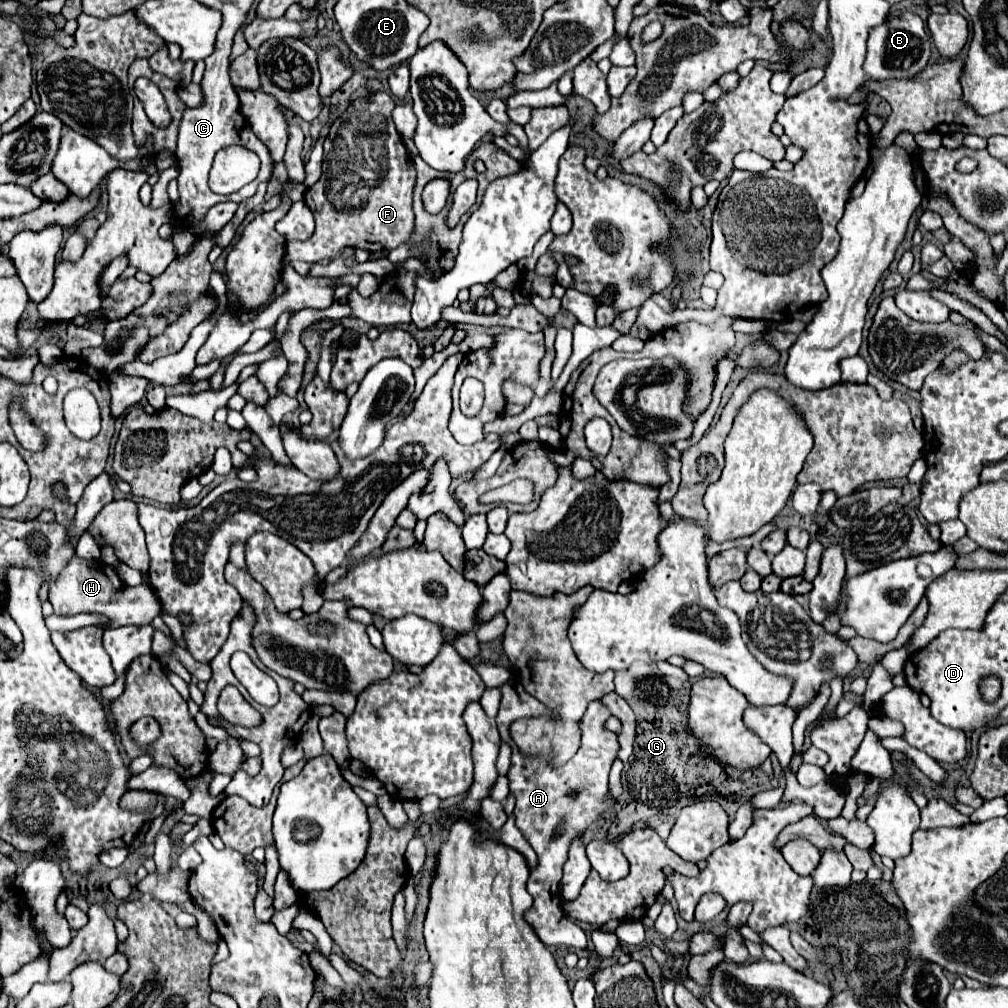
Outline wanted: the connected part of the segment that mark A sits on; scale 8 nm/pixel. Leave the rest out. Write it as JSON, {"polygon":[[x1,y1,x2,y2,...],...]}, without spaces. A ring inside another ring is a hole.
{"polygon":[[510,678,502,690,502,702,500,712,496,716,498,730,502,736,502,742,512,748,512,768,508,772,510,778,510,790,516,796,516,826,524,834,524,838,530,842,534,852,538,854,538,866,530,870,528,878,528,892,534,898,534,904,530,910,526,910,526,922,532,926,534,934,546,944,546,946,572,946,572,948,586,948,588,938,584,930,568,920,562,910,562,896,560,896,560,878,562,878,562,866,568,860,568,848,570,840,584,832,614,800,606,798,608,792,608,772,614,762,614,756,618,752,618,736,614,732,604,730,604,722,610,718,608,708,604,708,602,702,590,704,586,714,580,720,582,730,582,744,574,758,570,758,564,766,552,768,546,758,530,758,522,756,520,750,510,738,510,726,513,722,522,718,531,718,548,713,545,706,528,694,521,682,516,678],[568,790,578,792,578,800,570,800,566,796]]}

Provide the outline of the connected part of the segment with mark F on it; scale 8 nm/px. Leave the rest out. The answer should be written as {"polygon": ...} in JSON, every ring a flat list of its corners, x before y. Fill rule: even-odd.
{"polygon":[[376,92,366,100,354,100,350,104,350,110,346,110,344,118,346,122,340,124,340,118,332,124,330,136,324,142,324,160,322,160,322,176,320,180,306,190,304,202,310,206,316,218,316,230,310,240,304,242,286,242,286,260,302,260,302,262,318,262,318,260,332,260,336,254,340,254,342,248,364,248,370,254,382,252,382,250,394,250,402,242,410,238,410,232,414,230,414,212,412,212,412,194,416,186,416,172,410,162,408,150,402,142,402,136,398,134,394,122,392,122,392,110,396,102,386,92],[348,120,354,120,358,124,356,130,348,130]]}

